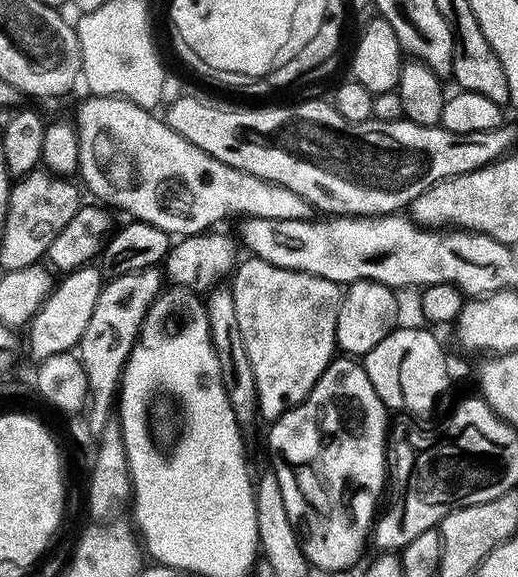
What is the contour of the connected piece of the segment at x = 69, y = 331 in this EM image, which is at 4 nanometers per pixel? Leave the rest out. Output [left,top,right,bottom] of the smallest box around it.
[28,266,104,362]

